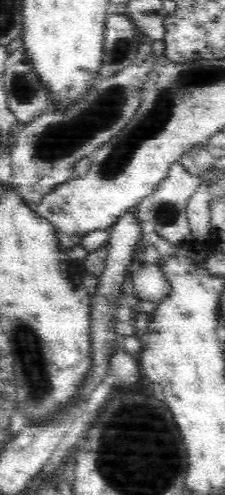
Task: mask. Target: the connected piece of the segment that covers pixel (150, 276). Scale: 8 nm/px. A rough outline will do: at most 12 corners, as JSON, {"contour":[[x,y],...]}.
{"contour":[[159,265],[132,268],[124,289],[138,299],[157,304],[171,284]]}

